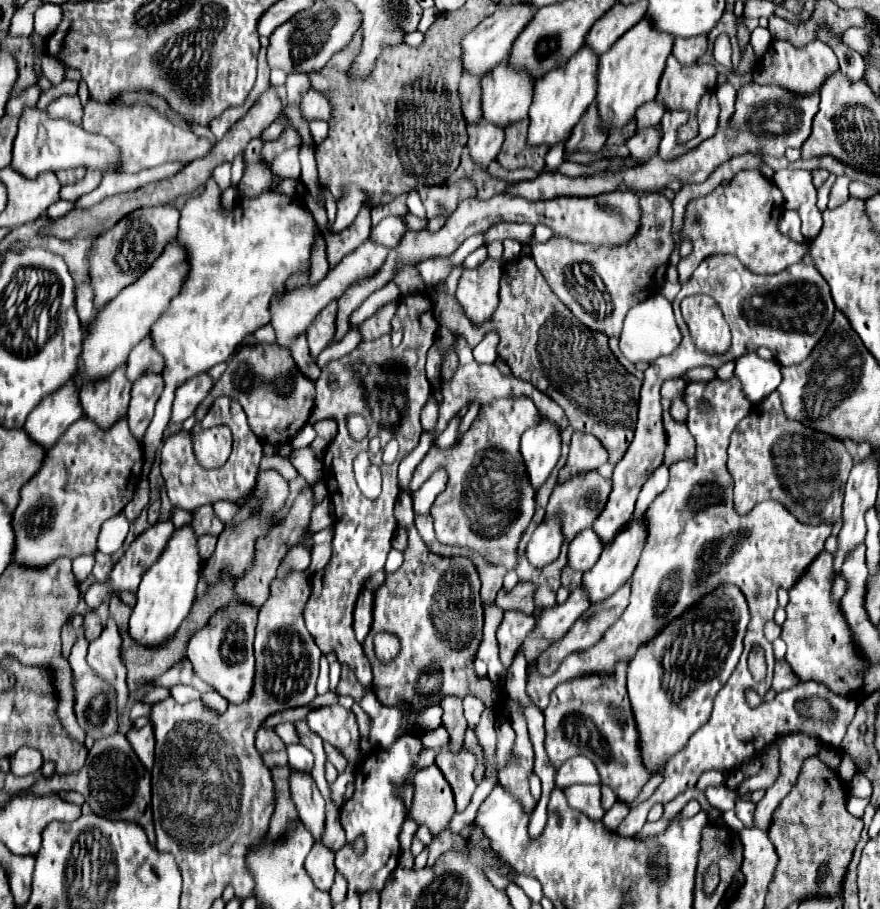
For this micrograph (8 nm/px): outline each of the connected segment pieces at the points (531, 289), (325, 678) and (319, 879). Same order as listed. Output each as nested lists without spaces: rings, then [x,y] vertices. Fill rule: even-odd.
[[[531,256],[505,264],[499,306],[481,326],[473,326],[467,316],[461,316],[461,304],[441,290],[433,292],[433,310],[437,322],[453,336],[463,336],[467,344],[479,344],[489,330],[499,332],[499,356],[509,364],[511,374],[531,382],[537,390],[555,400],[565,410],[573,430],[595,434],[609,452],[609,462],[623,458],[633,440],[641,380],[619,364],[607,346],[605,334],[593,332],[575,320],[551,292]]]
[[[323,656],[323,660],[321,660],[321,672],[319,672],[319,680],[317,680],[317,694],[321,696],[327,690],[329,690],[329,662]]]
[[[313,844],[307,860],[305,860],[305,872],[311,876],[315,888],[329,890],[335,876],[335,856],[329,848],[323,844]]]

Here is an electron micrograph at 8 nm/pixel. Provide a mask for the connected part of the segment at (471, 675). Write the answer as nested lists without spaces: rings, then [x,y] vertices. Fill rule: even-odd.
[[[415,526],[405,530],[409,536],[405,562],[397,572],[387,574],[385,586],[375,592],[375,620],[363,650],[371,662],[373,692],[381,704],[427,708],[447,694],[463,698],[479,680],[473,660],[483,636],[481,582],[467,556],[437,556],[423,544]],[[379,632],[391,632],[401,642],[401,650],[391,662],[381,662],[373,652],[373,638]]]

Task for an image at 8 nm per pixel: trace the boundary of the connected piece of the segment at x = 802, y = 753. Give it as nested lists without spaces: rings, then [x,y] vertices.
[[[789,734],[779,740],[779,752],[781,752],[781,774],[777,782],[765,792],[763,800],[757,802],[755,828],[769,828],[775,808],[779,806],[783,796],[787,796],[787,792],[793,788],[799,770],[803,766],[803,760],[819,752],[819,740],[807,734]]]

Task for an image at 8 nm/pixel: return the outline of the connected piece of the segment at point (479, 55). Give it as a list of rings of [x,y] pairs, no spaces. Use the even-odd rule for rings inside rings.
[[[511,4],[511,8],[499,6],[493,16],[487,16],[471,34],[463,38],[463,68],[473,76],[485,76],[491,72],[495,64],[499,64],[503,58],[509,58],[515,38],[533,20],[533,16],[535,8],[527,8],[525,4]]]

